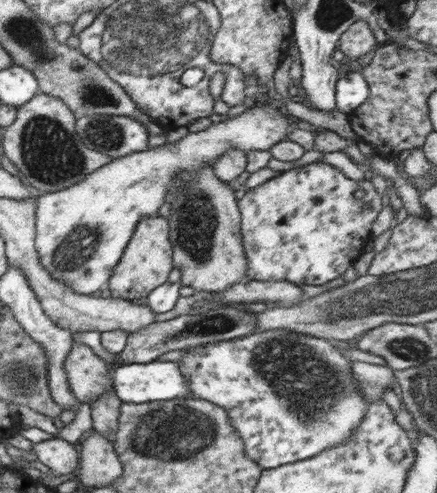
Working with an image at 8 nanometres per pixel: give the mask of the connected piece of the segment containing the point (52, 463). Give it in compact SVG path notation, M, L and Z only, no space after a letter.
M46 437L33 444L32 449L38 460L52 471L67 475L79 466L78 452L72 443L58 437Z

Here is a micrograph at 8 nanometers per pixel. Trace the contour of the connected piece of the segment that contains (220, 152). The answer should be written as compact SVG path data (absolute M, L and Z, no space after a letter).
M255 106L245 110L243 114L228 118L223 122L213 123L207 130L192 132L184 136L176 144L158 146L144 151L134 152L124 157L112 159L109 164L98 168L86 176L81 182L70 188L56 192L42 193L37 199L36 207L36 237L35 248L38 251L40 264L50 274L60 280L62 284L70 286L74 292L94 295L104 284L122 258L124 250L135 232L136 225L145 216L158 215L166 200L169 199L170 190L176 182L176 171L197 172L207 164L215 163L230 149L242 149L246 152L252 150L270 150L274 144L281 142L294 128L294 118L282 116L279 110L272 106Z

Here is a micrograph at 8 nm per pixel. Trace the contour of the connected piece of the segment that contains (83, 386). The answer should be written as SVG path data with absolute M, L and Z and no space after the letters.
M73 341L64 359L67 384L79 402L92 403L104 391L113 389L110 365L96 355L90 346Z

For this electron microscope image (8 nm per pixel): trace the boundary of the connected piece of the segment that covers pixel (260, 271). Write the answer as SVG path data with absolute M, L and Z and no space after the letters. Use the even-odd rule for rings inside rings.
M317 161L283 172L264 184L247 189L240 198L240 205L242 233L247 243L245 251L251 258L248 280L288 280L297 285L318 286L342 276L365 252L365 247L372 240L372 223L381 210L381 194L370 181L350 180L338 168ZM356 190L364 190L366 196L358 200L354 196Z

